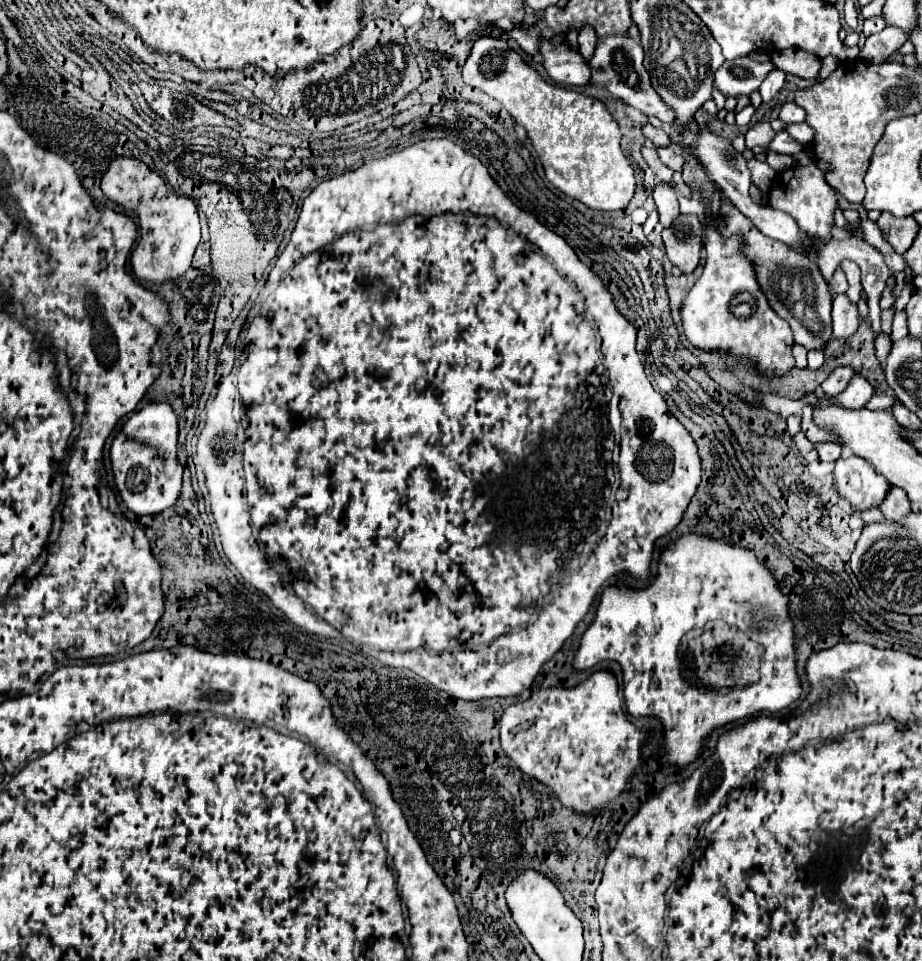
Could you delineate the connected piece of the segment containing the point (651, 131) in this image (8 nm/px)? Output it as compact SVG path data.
M644 125L644 135L650 139L656 147L668 147L670 145L670 135L664 129L654 129L652 125Z

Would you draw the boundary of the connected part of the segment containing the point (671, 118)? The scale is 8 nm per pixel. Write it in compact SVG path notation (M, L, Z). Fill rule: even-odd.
M628 35L620 37L600 37L596 45L596 53L590 59L592 65L592 83L602 83L608 87L614 99L626 101L628 105L640 109L646 115L654 115L662 121L662 125L670 127L676 121L676 113L672 107L668 107L660 95L654 91L650 83L650 75L644 67L644 51L638 41L630 39Z

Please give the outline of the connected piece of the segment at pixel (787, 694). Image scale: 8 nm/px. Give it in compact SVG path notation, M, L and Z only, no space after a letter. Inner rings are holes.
M686 533L662 549L658 573L650 585L634 589L616 583L602 591L596 617L582 633L572 667L582 671L600 661L620 663L628 713L632 717L656 717L662 723L664 737L658 759L662 765L680 769L702 755L704 741L714 729L756 713L776 713L802 694L788 597L780 591L770 567L750 549L700 533ZM712 617L738 627L752 641L764 645L758 683L728 693L700 691L686 683L678 657L680 639L690 629L704 627Z

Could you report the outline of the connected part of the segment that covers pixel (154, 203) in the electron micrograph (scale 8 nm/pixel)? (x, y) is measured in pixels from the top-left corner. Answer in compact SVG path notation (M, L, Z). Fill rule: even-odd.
M116 157L102 175L102 191L108 199L124 209L138 211L140 241L132 251L132 269L140 281L164 283L178 279L192 263L200 243L200 221L196 205L190 197L176 195L166 187L166 181L148 169L146 163L134 157Z

